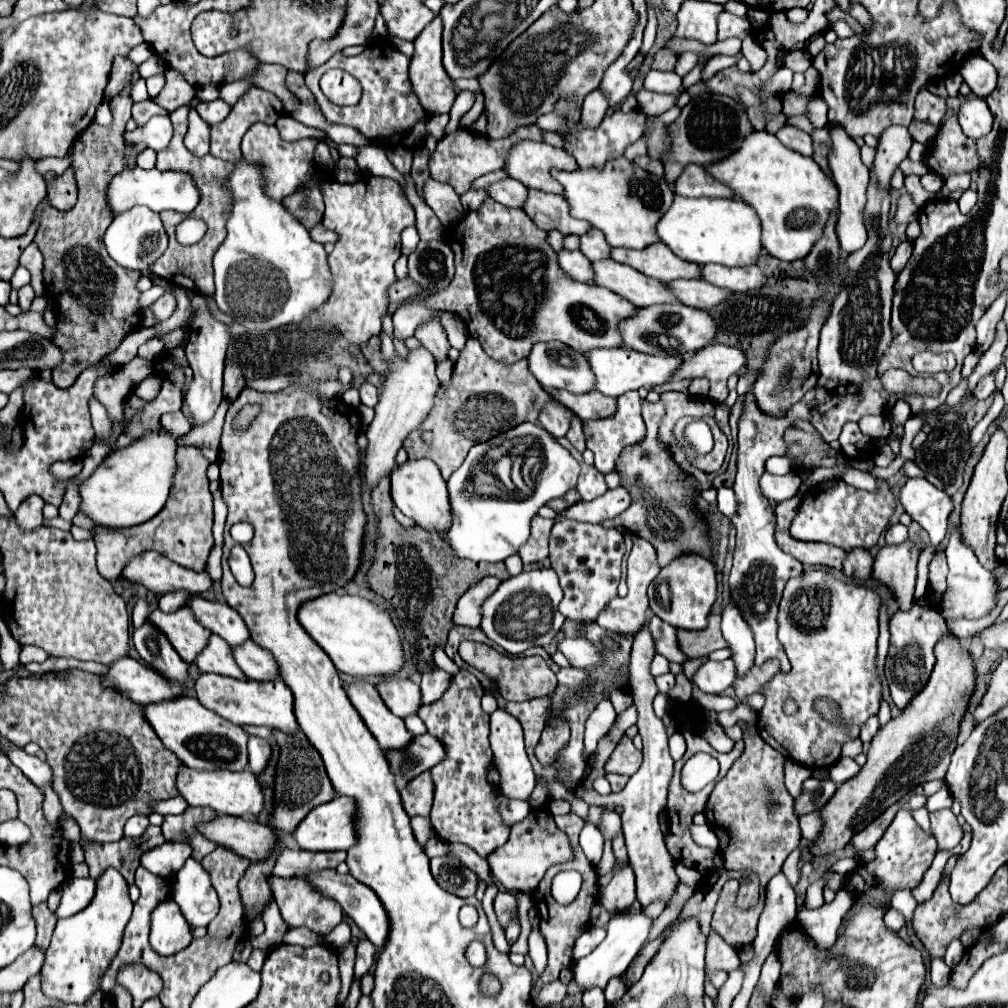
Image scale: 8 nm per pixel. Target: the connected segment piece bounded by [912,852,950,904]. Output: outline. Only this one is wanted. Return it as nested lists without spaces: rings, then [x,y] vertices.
[[[938,852],[936,858],[934,858],[934,862],[932,862],[932,866],[926,870],[920,886],[912,890],[914,898],[918,900],[918,904],[926,902],[926,900],[934,894],[940,878],[942,878],[942,870],[944,870],[944,864],[946,864],[946,860],[948,860],[948,854],[950,854],[950,852]]]

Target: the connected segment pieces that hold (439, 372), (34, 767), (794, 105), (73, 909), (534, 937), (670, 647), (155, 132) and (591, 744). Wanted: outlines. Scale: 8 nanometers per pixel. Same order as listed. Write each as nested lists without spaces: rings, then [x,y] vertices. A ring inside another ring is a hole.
[[[444,360],[442,364],[436,364],[436,376],[440,378],[440,384],[444,384],[444,386],[450,384],[450,380],[452,380],[452,368],[454,368],[454,364],[450,360]]]
[[[6,746],[2,748],[4,754],[12,760],[14,766],[18,766],[38,788],[42,788],[44,784],[50,784],[52,782],[52,770],[46,762],[42,762],[40,758],[36,756],[30,756],[26,754],[22,748],[12,748],[12,746]]]
[[[786,92],[782,96],[782,104],[784,104],[784,114],[786,118],[792,118],[792,116],[806,116],[808,108],[806,104],[812,100],[812,96],[804,96],[804,94],[796,94],[796,92]]]
[[[72,876],[62,886],[62,900],[56,910],[56,916],[68,918],[68,916],[74,916],[76,912],[84,910],[94,896],[94,888],[96,888],[96,882],[90,876],[88,878],[74,878]]]
[[[538,930],[530,934],[528,946],[530,946],[530,952],[528,952],[528,954],[530,954],[530,958],[532,958],[534,966],[536,966],[536,970],[542,972],[542,968],[546,966],[546,944],[544,944],[544,940],[542,940],[542,936],[540,936]]]
[[[652,616],[650,622],[648,622],[648,630],[652,634],[652,640],[654,640],[654,648],[656,648],[656,654],[662,654],[664,658],[668,658],[670,662],[678,662],[678,664],[684,664],[688,658],[682,656],[680,648],[678,648],[678,642],[676,642],[676,628],[666,624],[664,620],[660,620],[658,616]]]
[[[154,116],[134,132],[125,131],[123,137],[128,144],[144,142],[148,148],[160,152],[172,140],[172,122],[168,116]]]
[[[606,698],[602,700],[596,710],[590,714],[588,722],[586,722],[586,736],[584,736],[584,758],[588,760],[590,754],[596,750],[596,744],[600,740],[600,736],[604,736],[612,722],[616,720],[616,712],[614,712],[614,706],[612,702]]]

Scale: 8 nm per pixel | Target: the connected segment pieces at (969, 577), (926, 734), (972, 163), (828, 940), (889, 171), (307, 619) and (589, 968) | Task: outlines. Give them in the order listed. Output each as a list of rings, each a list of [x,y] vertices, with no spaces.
[[[956,526],[950,534],[946,556],[948,556],[948,566],[950,566],[950,572],[948,572],[950,592],[946,592],[946,600],[942,600],[942,608],[938,608],[940,616],[948,620],[948,618],[980,618],[988,614],[990,608],[994,608],[994,596],[998,592],[994,584],[994,574],[982,568],[982,564],[974,556],[974,550],[970,550],[970,546],[964,542],[960,526]]]
[[[952,634],[942,638],[934,650],[936,666],[928,684],[908,702],[900,716],[880,728],[870,744],[866,754],[868,762],[862,766],[860,774],[838,786],[830,804],[822,808],[824,828],[812,846],[812,854],[828,854],[844,848],[856,832],[874,822],[884,810],[900,802],[916,786],[930,780],[942,780],[946,776],[946,758],[950,764],[950,756],[956,748],[958,724],[968,708],[976,676],[970,654],[960,648]]]
[[[954,114],[940,126],[930,152],[924,156],[924,162],[930,172],[942,178],[948,178],[950,174],[974,172],[982,164],[976,152],[976,142],[962,132]]]
[[[838,890],[836,898],[830,904],[824,904],[816,910],[800,910],[796,920],[804,926],[806,934],[816,942],[818,950],[830,950],[838,938],[838,926],[846,910],[854,904],[854,896],[846,890]]]
[[[890,126],[882,132],[878,148],[876,148],[876,158],[872,166],[872,174],[876,178],[878,188],[890,190],[890,180],[892,174],[896,172],[898,164],[908,158],[912,146],[912,136],[908,128],[904,126]]]
[[[330,592],[330,594],[318,596],[314,600],[306,600],[298,608],[298,622],[310,634],[310,638],[330,656],[330,660],[334,662],[334,666],[336,666],[338,672],[350,674],[354,678],[388,676],[388,674],[396,674],[402,668],[402,664],[404,664],[402,642],[400,642],[398,630],[392,624],[388,612],[378,610],[378,606],[374,602],[370,602],[370,600],[366,600],[366,598]]]
[[[640,908],[638,912],[622,912],[622,914],[614,916],[606,926],[608,936],[604,938],[604,942],[596,950],[592,950],[588,956],[574,962],[572,972],[574,972],[574,980],[578,982],[578,986],[584,990],[592,988],[592,986],[606,988],[610,978],[622,976],[622,972],[626,972],[630,962],[636,958],[636,954],[640,952],[640,948],[648,940],[648,932],[652,928],[652,922],[654,920],[650,916],[646,916],[644,908]]]

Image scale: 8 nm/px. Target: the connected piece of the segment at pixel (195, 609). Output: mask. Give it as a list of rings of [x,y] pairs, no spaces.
[[[192,596],[186,606],[192,610],[194,618],[204,628],[222,636],[230,646],[240,644],[242,640],[248,640],[250,634],[248,634],[248,628],[244,624],[244,620],[228,604],[220,604],[220,602],[214,602],[214,600],[204,600],[200,596]]]

